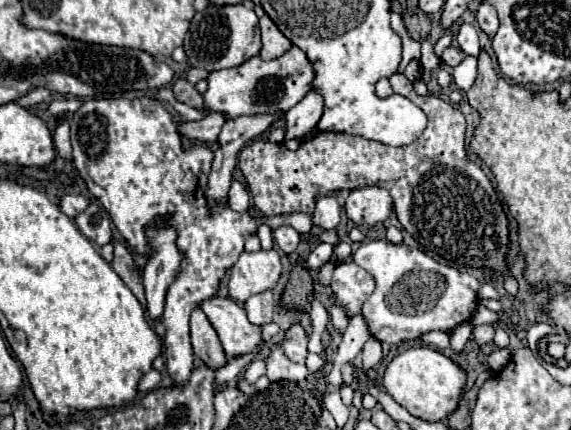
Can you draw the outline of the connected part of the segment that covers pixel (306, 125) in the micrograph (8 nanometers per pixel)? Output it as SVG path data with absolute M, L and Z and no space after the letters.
M310 91L296 107L292 107L284 117L284 121L286 121L284 141L300 139L306 133L310 133L312 129L316 129L316 123L322 117L322 107L324 107L322 97L314 91Z

